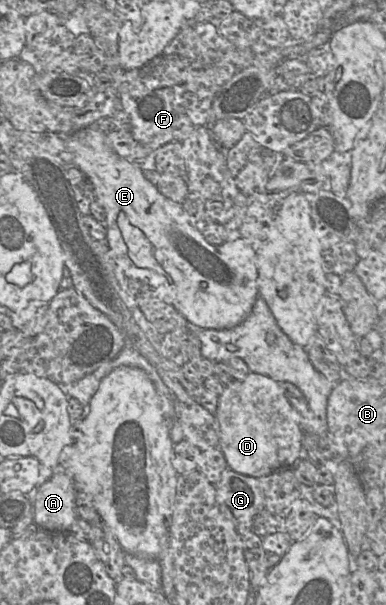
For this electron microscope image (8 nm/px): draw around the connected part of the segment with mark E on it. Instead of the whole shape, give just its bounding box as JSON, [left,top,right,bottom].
[62,126,258,329]

